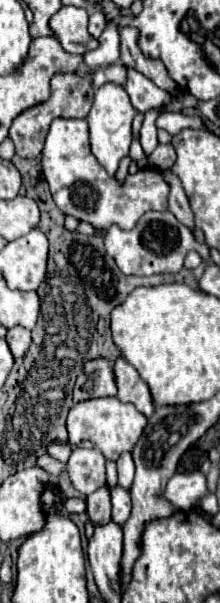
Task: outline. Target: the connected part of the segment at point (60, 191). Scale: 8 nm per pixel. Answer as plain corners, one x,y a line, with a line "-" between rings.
60,118
52,122
42,150
42,168
56,206
66,216
88,222
96,230
108,230
112,224
132,230
146,212
168,210
170,184
164,180
162,170
142,168
136,174
128,174
124,182
118,182
92,156
86,120

